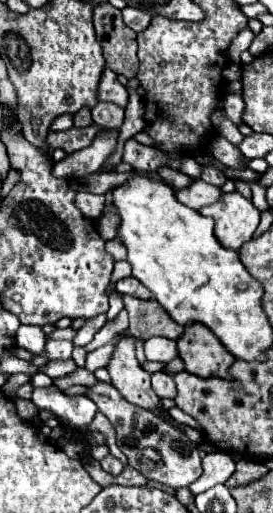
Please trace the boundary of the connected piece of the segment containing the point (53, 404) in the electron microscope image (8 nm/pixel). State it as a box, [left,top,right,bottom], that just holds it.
[31,387,97,427]

